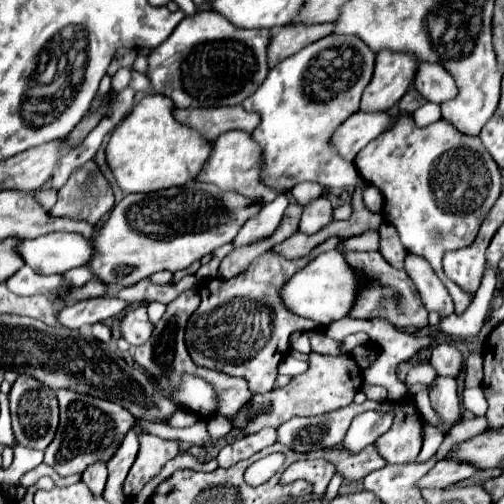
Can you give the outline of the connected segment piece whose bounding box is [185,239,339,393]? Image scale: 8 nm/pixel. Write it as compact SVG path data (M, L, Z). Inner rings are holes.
M329 239L317 245L309 257L301 259L285 259L277 253L263 253L253 261L249 271L241 273L233 279L211 279L199 285L201 291L201 305L191 315L185 331L185 343L189 349L191 359L215 371L223 371L227 375L245 377L249 389L255 393L267 393L273 389L277 377L277 363L289 353L289 339L297 331L313 331L319 329L319 323L311 319L295 315L289 307L283 305L281 287L301 271L309 259L331 251L339 245L339 239Z

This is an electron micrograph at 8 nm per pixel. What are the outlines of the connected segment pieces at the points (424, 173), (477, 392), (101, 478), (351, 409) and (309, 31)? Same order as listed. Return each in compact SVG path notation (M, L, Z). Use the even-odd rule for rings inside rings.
M399 117L389 131L373 139L355 157L355 167L369 185L381 191L385 199L383 219L397 229L409 253L429 261L435 275L453 297L455 315L463 315L473 295L461 291L451 279L445 279L441 257L445 251L463 249L475 241L483 219L501 193L501 169L481 139L457 131L445 119L419 129L411 117Z
M481 387L463 391L463 407L469 409L473 415L483 415L487 411L487 403L485 403Z
M91 463L83 471L83 481L95 495L101 495L103 489L105 489L105 483L107 483L107 467L105 467L105 463Z
M365 401L363 405L357 405L357 403L351 403L347 407L341 407L333 413L325 413L325 415L319 415L319 417L293 417L289 419L287 423L283 423L279 429L277 429L277 437L279 437L279 443L283 443L285 447L293 449L293 451L301 451L301 453L307 453L307 451L315 451L315 449L327 449L327 447L337 447L347 429L349 429L349 423L355 415L363 413L363 411L369 411L369 409L377 409L377 411L389 411L393 405L383 401L383 403L377 403L377 401Z
M291 23L291 25L279 27L269 43L269 53L267 53L269 67L275 67L281 59L287 59L289 55L301 51L303 47L331 35L333 29L335 29L335 23L319 23L319 25Z

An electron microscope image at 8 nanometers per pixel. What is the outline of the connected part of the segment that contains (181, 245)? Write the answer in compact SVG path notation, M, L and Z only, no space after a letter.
M201 181L165 191L127 195L113 207L109 219L93 239L97 259L93 259L89 267L99 281L117 287L135 285L163 269L173 273L187 269L203 255L231 243L245 221L255 217L263 205L263 201L253 197L245 197L237 191L223 191L213 183Z

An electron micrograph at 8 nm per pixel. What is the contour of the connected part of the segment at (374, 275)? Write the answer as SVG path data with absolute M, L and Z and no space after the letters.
M345 253L345 257L355 267L361 267L365 271L365 275L369 275L369 285L371 285L365 289L365 295L361 295L361 303L357 303L357 307L353 307L353 315L349 315L349 317L363 317L363 319L387 317L387 321L391 325L395 325L397 329L403 329L403 331L417 331L417 329L425 329L429 325L427 311L421 303L421 297L417 295L413 281L409 279L409 275L403 269L389 267L389 263L381 257L381 253Z

